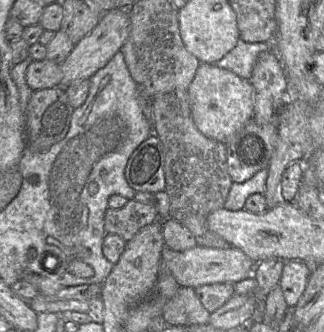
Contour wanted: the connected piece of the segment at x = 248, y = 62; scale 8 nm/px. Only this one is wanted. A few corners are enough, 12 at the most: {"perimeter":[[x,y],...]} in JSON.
{"perimeter":[[273,42],[236,46],[215,64],[249,80]]}

